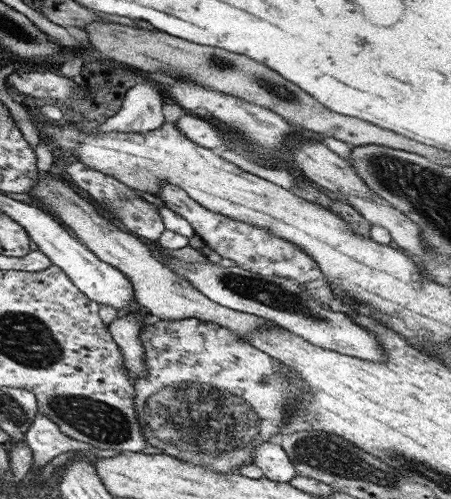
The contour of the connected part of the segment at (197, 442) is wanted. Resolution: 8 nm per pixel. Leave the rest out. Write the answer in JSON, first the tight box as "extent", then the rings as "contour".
{"extent":[132,317,308,474],"contour":[[[194,317],[182,320],[162,320],[157,319],[152,321],[148,326],[144,326],[140,330],[140,341],[144,350],[144,363],[146,363],[146,372],[142,372],[142,376],[138,376],[136,380],[132,380],[134,389],[136,389],[136,396],[134,396],[134,409],[136,413],[140,414],[138,423],[140,423],[141,430],[147,439],[147,444],[158,449],[162,449],[164,453],[173,458],[184,460],[189,464],[194,464],[199,467],[206,467],[212,469],[217,474],[237,474],[237,468],[241,466],[248,466],[253,463],[253,449],[260,447],[264,442],[268,442],[271,436],[280,434],[282,425],[286,423],[288,415],[290,415],[290,403],[294,401],[304,401],[308,398],[308,388],[304,380],[298,380],[298,374],[288,370],[280,360],[272,358],[266,352],[254,348],[250,342],[246,342],[244,338],[240,338],[238,333],[233,332],[224,326],[214,324],[210,321],[200,320]]]}

